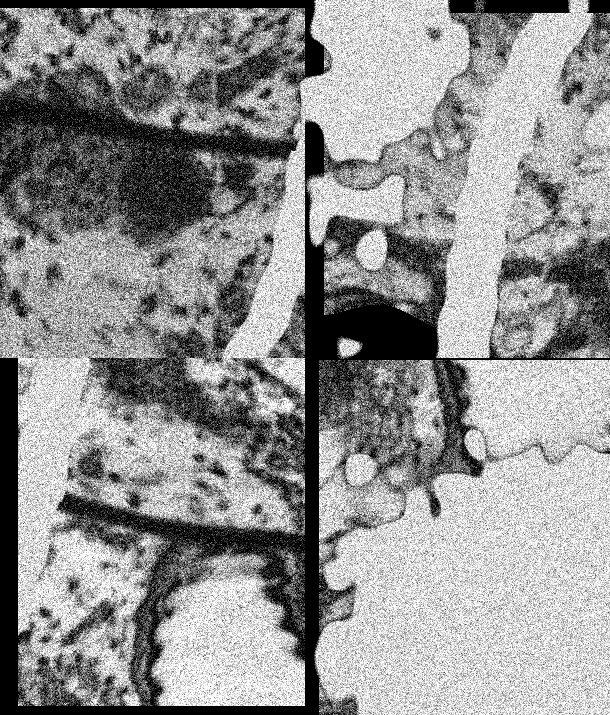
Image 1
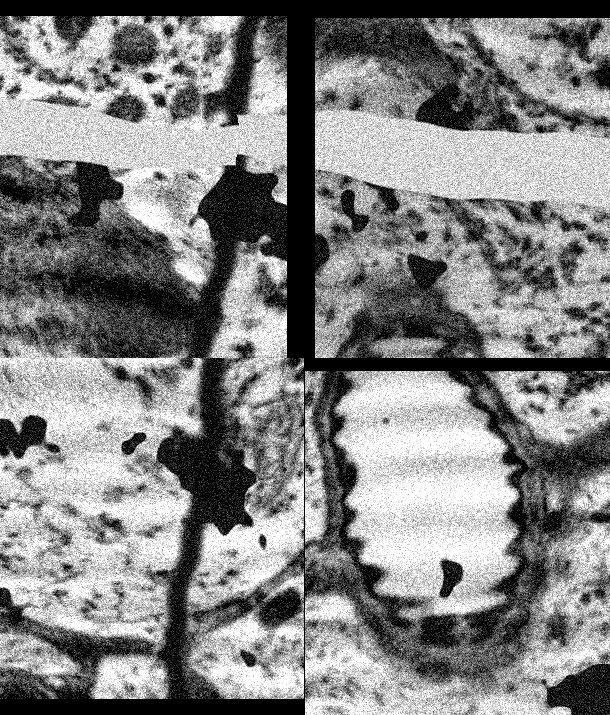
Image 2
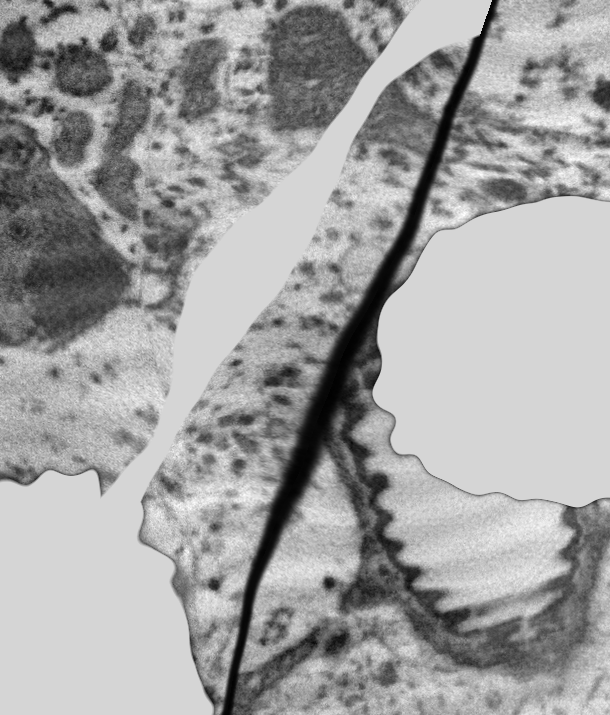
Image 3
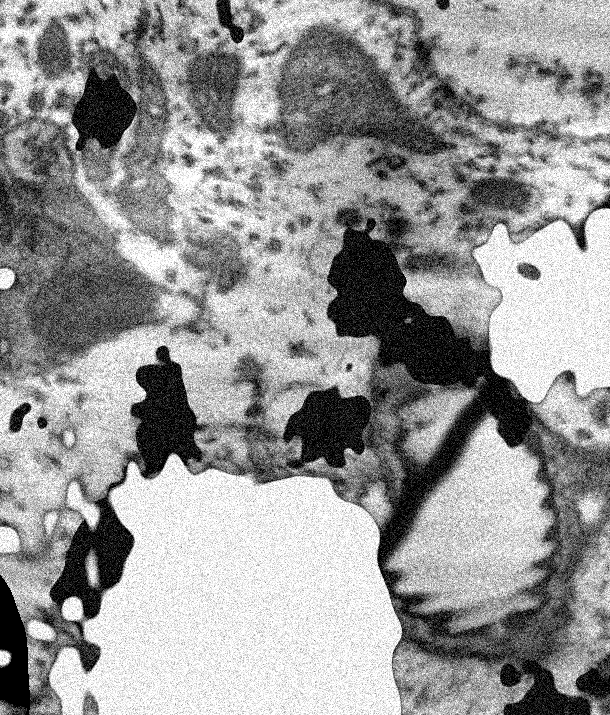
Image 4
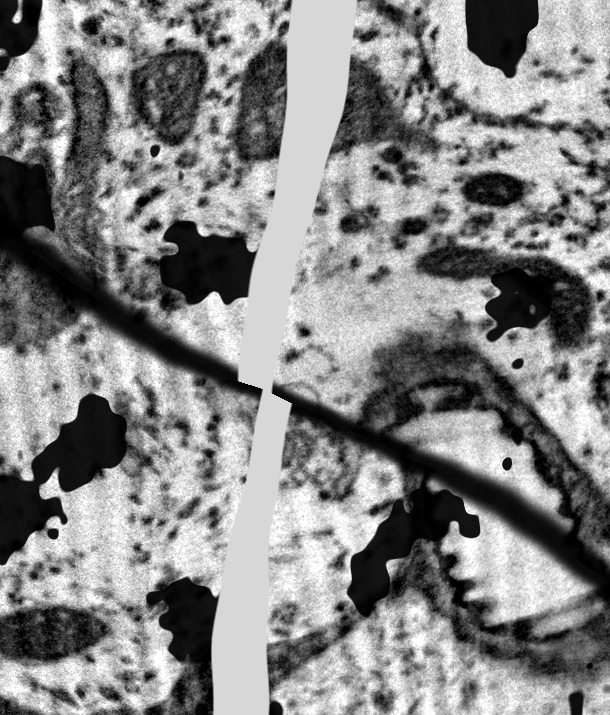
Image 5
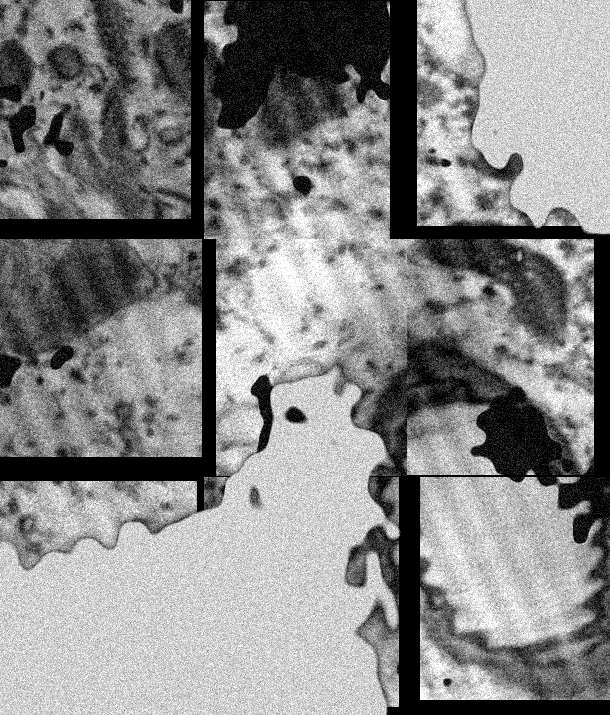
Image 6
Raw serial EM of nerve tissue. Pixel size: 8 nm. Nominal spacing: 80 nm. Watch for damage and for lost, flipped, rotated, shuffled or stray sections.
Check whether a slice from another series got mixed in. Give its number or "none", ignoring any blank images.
none

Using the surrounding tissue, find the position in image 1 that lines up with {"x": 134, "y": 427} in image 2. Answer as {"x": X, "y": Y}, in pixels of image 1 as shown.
{"x": 126, "y": 331}

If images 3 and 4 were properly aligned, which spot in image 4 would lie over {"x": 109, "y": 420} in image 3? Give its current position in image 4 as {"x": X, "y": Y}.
{"x": 102, "y": 437}

